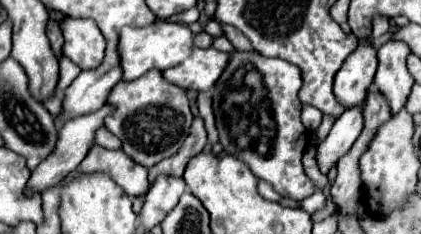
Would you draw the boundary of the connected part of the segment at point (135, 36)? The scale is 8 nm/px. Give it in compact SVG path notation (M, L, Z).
M156 21L146 27L126 27L120 31L118 41L118 53L122 57L122 71L124 79L138 79L148 69L168 69L178 63L182 63L192 53L192 31L182 23L170 23L170 21Z

